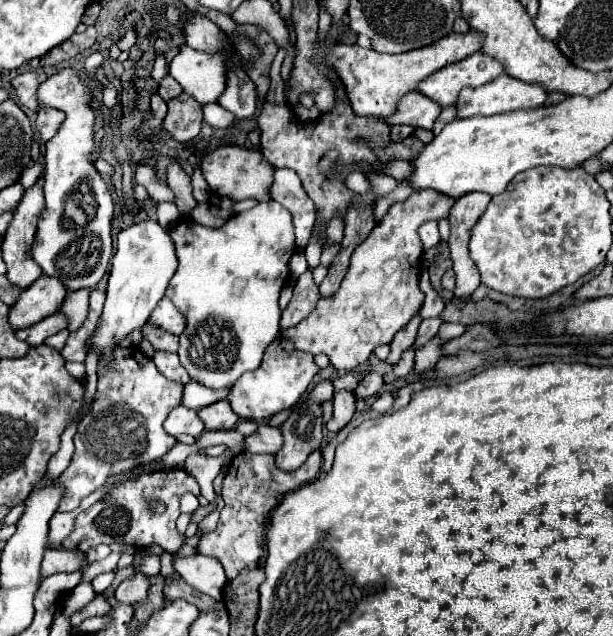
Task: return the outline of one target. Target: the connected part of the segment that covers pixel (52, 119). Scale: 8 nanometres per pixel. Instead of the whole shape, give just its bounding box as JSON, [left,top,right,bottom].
[35,108,65,142]

